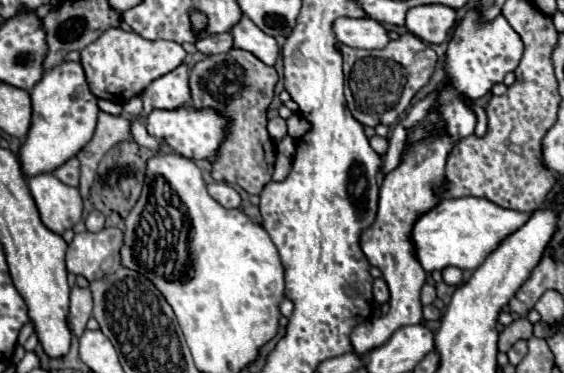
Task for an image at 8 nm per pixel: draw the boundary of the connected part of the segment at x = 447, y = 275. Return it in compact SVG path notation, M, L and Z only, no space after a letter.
M444 268L442 270L442 280L450 286L458 286L462 282L462 270L460 268Z

